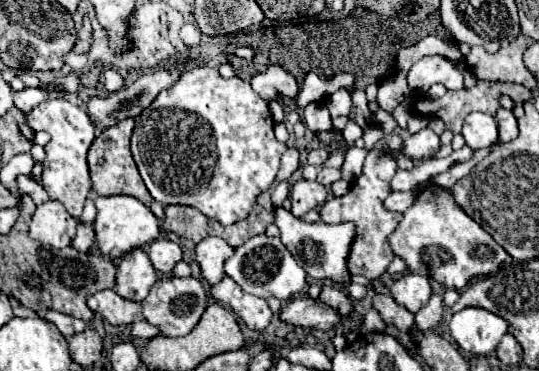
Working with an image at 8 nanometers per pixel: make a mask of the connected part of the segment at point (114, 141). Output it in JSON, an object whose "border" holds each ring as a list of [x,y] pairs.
{"border":[[[121,121],[115,127],[103,129],[91,149],[89,149],[89,171],[91,171],[91,181],[93,181],[93,191],[97,195],[131,195],[135,199],[139,199],[141,203],[145,203],[153,215],[163,221],[163,207],[147,193],[147,187],[143,185],[143,179],[137,171],[137,165],[133,160],[131,151],[129,151],[129,139],[131,139],[133,131],[133,121]]]}

